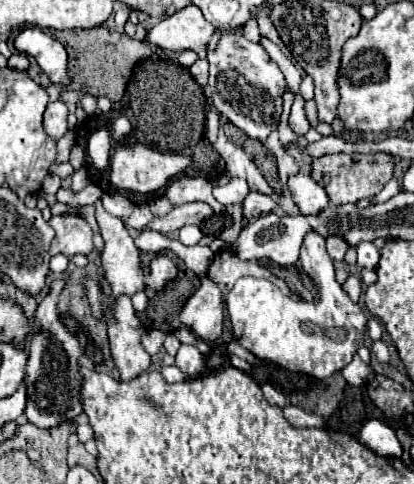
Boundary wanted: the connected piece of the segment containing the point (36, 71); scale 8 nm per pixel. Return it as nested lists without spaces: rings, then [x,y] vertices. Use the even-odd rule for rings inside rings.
[[[29,57],[29,61],[31,61],[31,67],[29,67],[29,71],[27,71],[27,73],[29,73],[29,77],[31,77],[33,81],[37,81],[39,85],[43,85],[43,87],[51,85],[51,83],[49,83],[49,79],[47,79],[47,75],[45,75],[45,73],[39,69],[37,61],[35,61],[33,57]]]

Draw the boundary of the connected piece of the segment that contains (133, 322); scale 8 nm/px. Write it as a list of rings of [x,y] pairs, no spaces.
[[[119,295],[115,307],[115,319],[109,325],[109,343],[113,361],[121,373],[121,381],[131,381],[151,367],[151,355],[141,347],[139,337],[143,325],[135,315],[129,295]]]

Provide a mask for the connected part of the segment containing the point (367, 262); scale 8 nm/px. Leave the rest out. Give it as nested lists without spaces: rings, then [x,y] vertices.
[[[361,241],[357,245],[357,265],[363,269],[375,269],[375,265],[379,263],[379,249],[375,249],[375,245]]]

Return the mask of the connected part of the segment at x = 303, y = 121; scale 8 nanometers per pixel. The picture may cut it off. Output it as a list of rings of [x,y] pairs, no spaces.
[[[301,95],[295,97],[293,101],[293,107],[291,107],[291,115],[289,115],[289,127],[297,133],[297,135],[305,135],[309,131],[309,121],[307,121],[307,115],[303,111],[303,103],[305,99]]]

